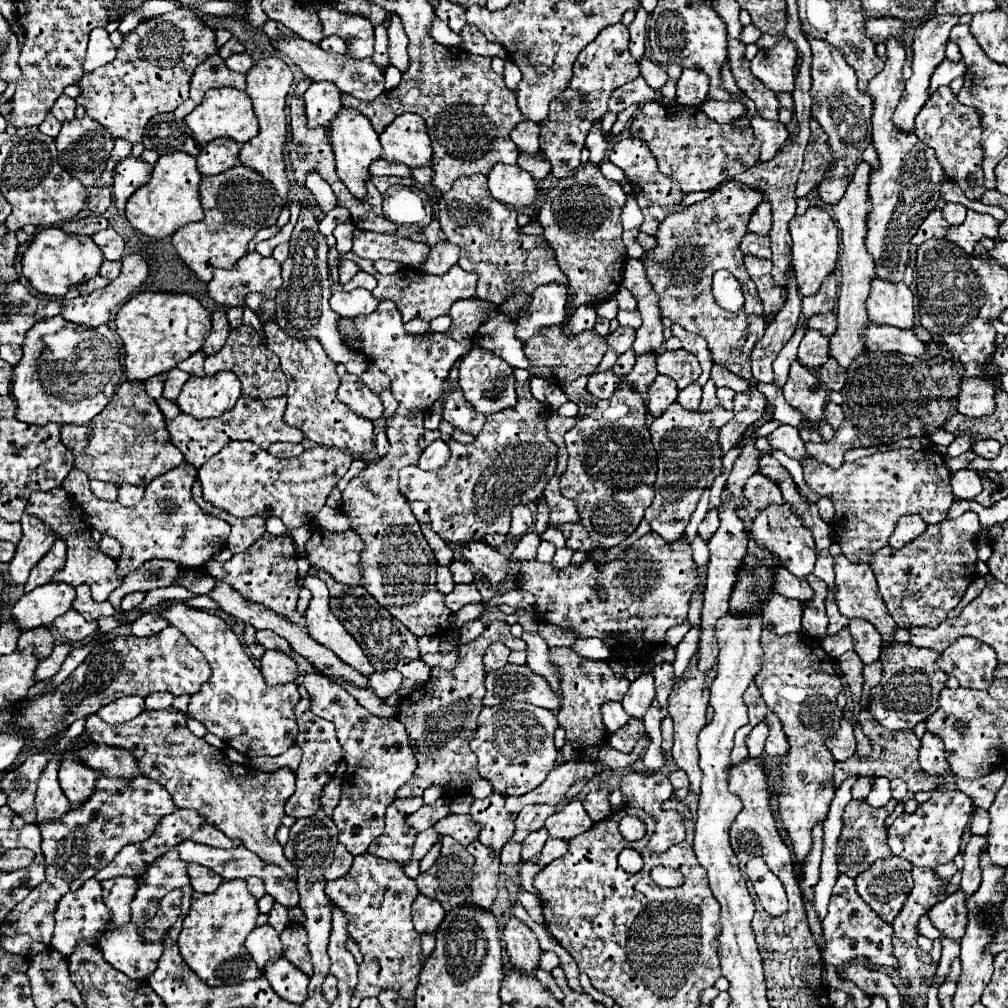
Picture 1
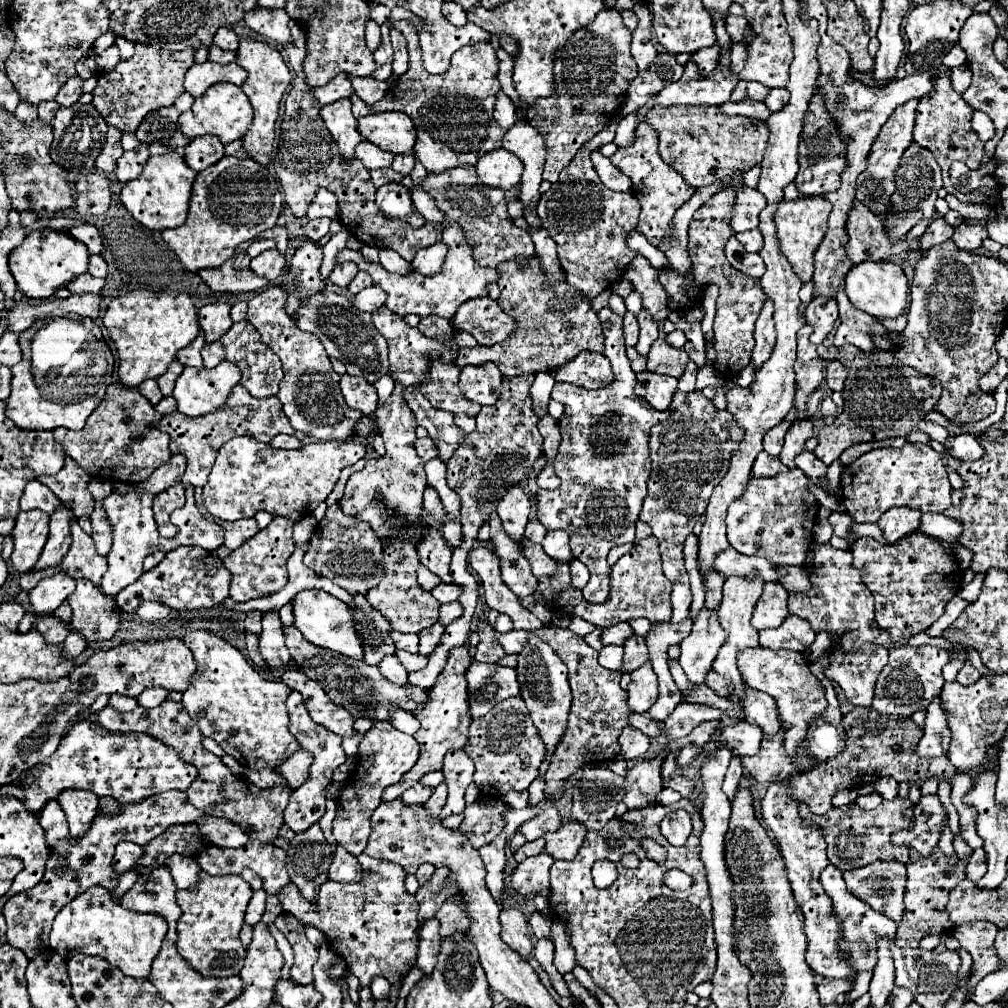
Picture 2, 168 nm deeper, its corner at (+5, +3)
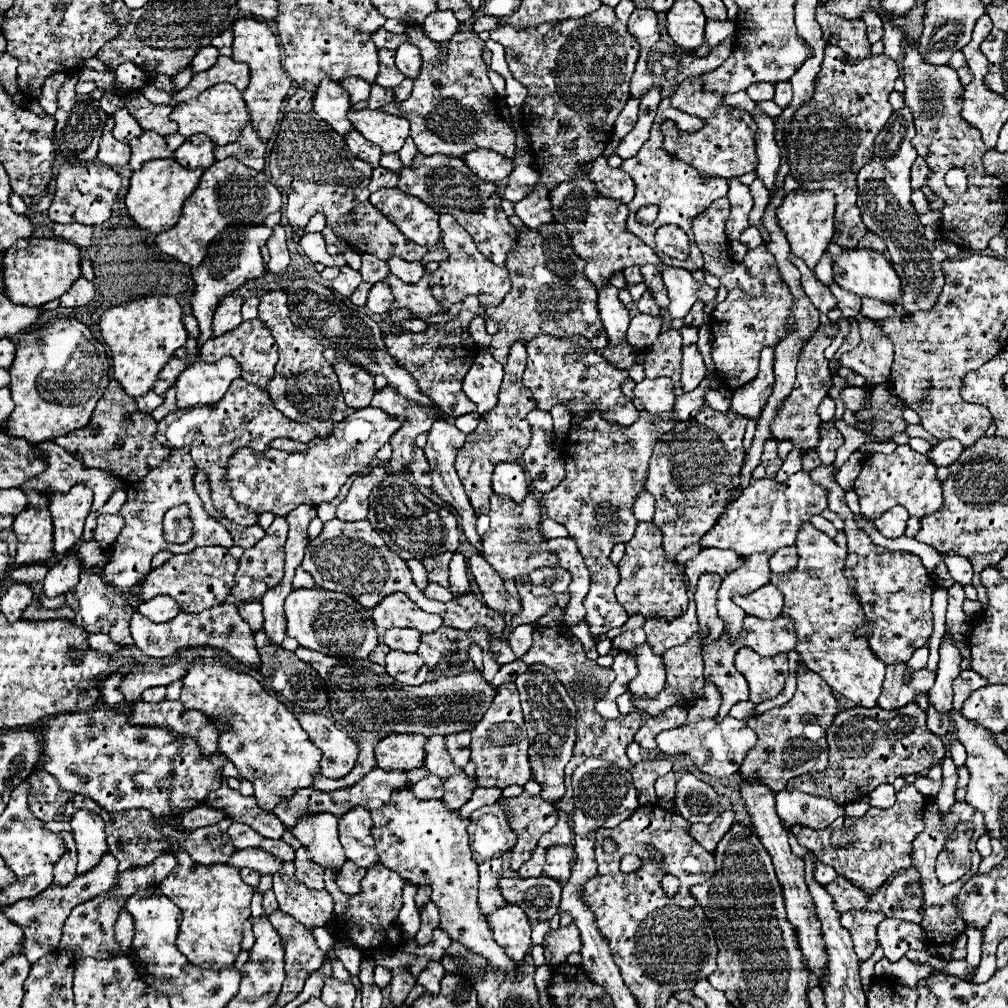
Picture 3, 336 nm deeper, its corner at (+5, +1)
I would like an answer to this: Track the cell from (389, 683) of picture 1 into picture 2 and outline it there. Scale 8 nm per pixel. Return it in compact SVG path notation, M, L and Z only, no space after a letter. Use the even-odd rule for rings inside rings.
M395 654L385 656L385 658L381 660L379 668L381 668L381 674L383 674L387 680L391 680L393 684L407 684L407 682L409 682L409 680L407 680L409 672L403 668L403 664L399 662L399 658L397 658Z

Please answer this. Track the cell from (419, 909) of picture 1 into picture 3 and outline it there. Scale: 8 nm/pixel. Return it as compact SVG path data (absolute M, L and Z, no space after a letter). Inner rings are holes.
M429 962L429 966L419 974L417 982L421 986L425 986L425 990L429 994L435 994L435 992L439 992L439 982L443 976L445 976L445 968L441 966L441 962Z

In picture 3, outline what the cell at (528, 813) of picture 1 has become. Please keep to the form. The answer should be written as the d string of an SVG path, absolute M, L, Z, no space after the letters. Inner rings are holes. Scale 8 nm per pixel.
M559 818L557 824L549 832L545 832L539 840L539 846L543 846L543 848L555 846L555 844L573 844L573 834L571 834L571 828L567 826L565 818Z

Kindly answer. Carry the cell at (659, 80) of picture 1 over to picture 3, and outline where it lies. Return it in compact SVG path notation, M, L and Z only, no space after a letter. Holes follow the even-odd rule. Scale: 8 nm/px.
M635 8L633 14L629 16L629 24L627 30L639 40L643 50L649 50L655 46L655 42L659 40L659 28L657 28L657 14L651 10L641 10Z

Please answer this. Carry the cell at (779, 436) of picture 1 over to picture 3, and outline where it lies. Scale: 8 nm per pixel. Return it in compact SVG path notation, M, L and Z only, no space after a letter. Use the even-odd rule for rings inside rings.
M819 466L815 470L809 472L811 480L815 484L819 484L821 488L825 488L827 492L827 500L829 500L829 508L833 512L837 512L843 520L845 520L845 528L843 532L847 534L847 562L845 562L845 576L853 588L853 592L859 596L859 602L863 606L863 612L871 624L871 628L865 628L865 632L857 632L857 634L867 634L869 636L869 644L871 644L871 650L885 662L885 664L895 664L895 662L907 662L913 652L921 646L927 644L927 640L931 638L933 634L933 614L931 614L931 596L933 596L933 590L937 588L937 582L933 578L933 574L927 572L927 568L923 566L923 562L919 560L919 556L915 554L909 554L909 552L893 552L893 550L887 550L887 548L881 548L877 544L871 542L871 538L861 530L857 528L857 524L853 522L853 512L849 510L849 506L845 504L843 496L845 496L845 490L837 484L835 480L835 472L831 466Z

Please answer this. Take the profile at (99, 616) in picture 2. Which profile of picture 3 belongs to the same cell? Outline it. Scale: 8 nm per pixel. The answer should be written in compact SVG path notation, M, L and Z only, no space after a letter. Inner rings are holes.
M83 570L79 584L65 596L67 596L67 606L75 612L75 620L73 620L75 626L85 628L89 634L103 632L121 646L133 644L133 638L129 634L129 620L133 616L133 606L127 600L127 596L115 592L115 588L111 588L107 582L103 582L103 578L97 572Z

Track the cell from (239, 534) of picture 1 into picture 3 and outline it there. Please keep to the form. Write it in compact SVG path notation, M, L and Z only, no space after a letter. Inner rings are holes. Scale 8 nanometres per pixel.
M223 516L217 518L217 522L221 522L229 530L229 534L233 536L233 544L241 546L241 548L251 548L253 544L257 544L265 536L265 530L259 524L255 524L255 526L241 526L237 522L225 520Z

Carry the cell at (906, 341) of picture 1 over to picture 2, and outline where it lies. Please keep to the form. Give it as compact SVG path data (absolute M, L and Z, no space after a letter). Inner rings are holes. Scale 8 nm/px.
M839 290L839 294L835 296L837 304L839 304L839 318L841 318L841 326L835 332L835 340L833 344L839 348L843 344L853 344L859 350L873 350L873 342L871 336L879 334L885 336L887 330L875 320L871 318L867 312L861 312L859 308L855 308L845 290Z

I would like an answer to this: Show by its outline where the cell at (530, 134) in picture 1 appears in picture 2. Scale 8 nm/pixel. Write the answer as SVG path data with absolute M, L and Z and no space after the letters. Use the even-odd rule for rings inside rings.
M499 92L499 98L495 102L495 112L493 112L497 124L503 128L503 130L509 130L515 122L517 122L517 116L515 116L515 106L513 102L503 94Z

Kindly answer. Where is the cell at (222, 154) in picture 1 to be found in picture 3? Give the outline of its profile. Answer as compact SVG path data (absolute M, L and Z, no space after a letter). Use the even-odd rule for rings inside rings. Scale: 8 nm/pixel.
M195 134L191 138L187 138L175 152L175 160L187 168L187 170L197 170L197 168L209 168L209 164L213 164L215 156L213 156L215 144L211 142L211 138L207 138L205 134Z

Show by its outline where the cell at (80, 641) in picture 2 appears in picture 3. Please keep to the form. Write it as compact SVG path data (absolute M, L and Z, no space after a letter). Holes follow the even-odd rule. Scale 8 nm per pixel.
M91 634L91 636L87 638L87 644L89 644L91 650L101 652L101 654L115 654L115 652L119 652L119 648L121 648L121 646L117 646L117 644L115 644L109 636L105 636L105 634Z

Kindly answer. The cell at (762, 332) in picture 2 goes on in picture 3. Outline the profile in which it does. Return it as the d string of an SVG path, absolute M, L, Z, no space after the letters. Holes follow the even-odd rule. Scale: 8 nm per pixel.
M767 346L761 350L761 360L759 360L759 374L755 380L751 380L749 384L733 390L731 396L731 410L741 414L741 416L749 416L749 418L759 418L771 388L775 382L775 374L773 374L773 348Z

